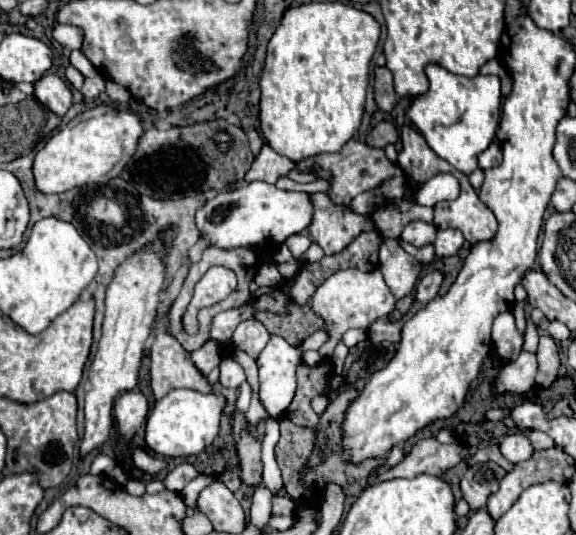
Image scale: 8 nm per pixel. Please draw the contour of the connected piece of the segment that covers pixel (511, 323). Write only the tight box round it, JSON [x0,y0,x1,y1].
[493,312,523,362]

